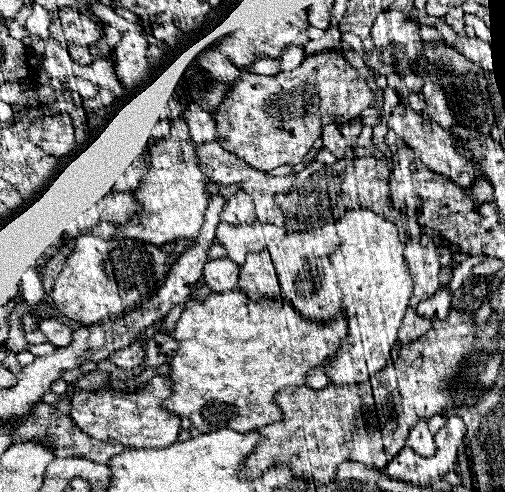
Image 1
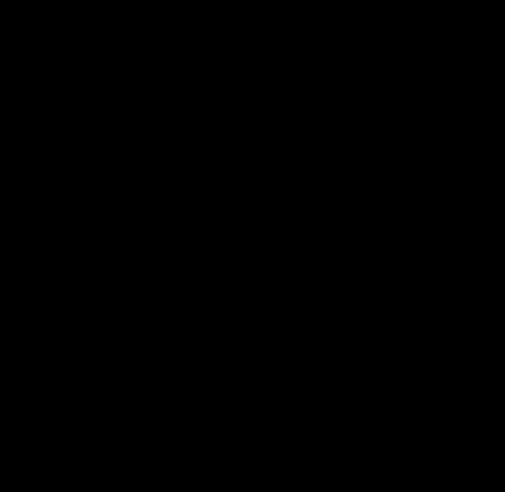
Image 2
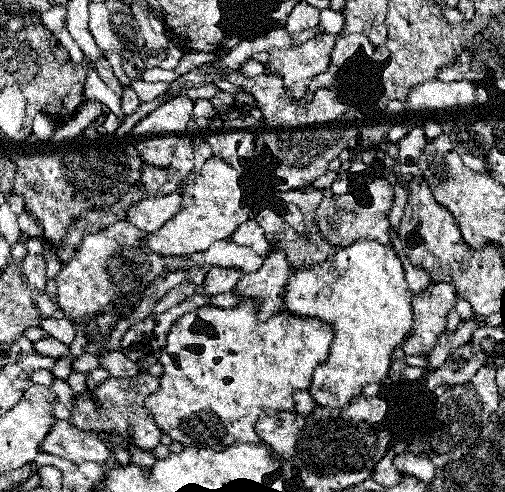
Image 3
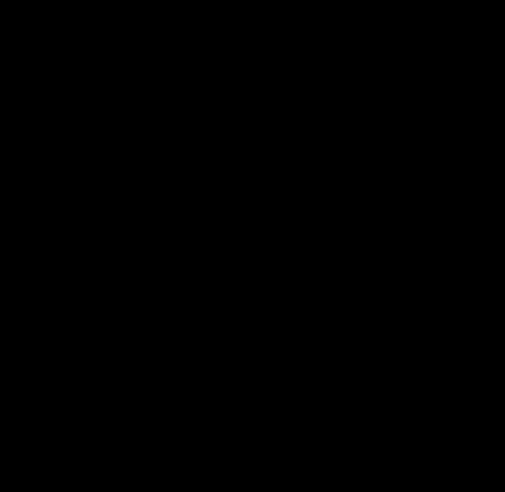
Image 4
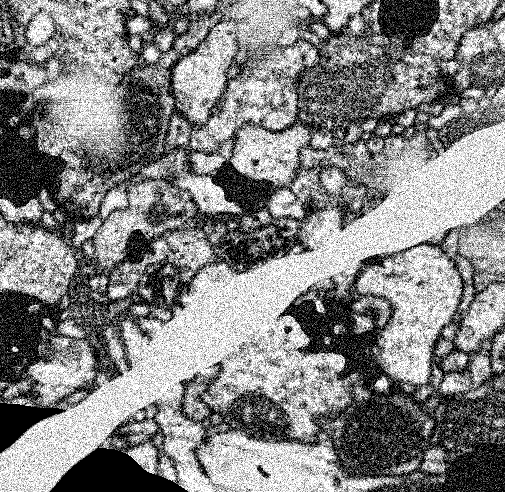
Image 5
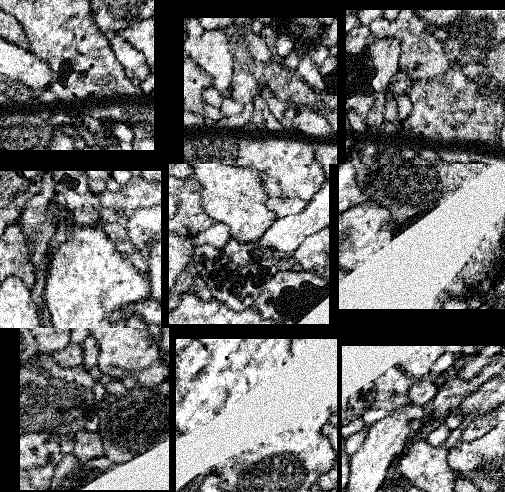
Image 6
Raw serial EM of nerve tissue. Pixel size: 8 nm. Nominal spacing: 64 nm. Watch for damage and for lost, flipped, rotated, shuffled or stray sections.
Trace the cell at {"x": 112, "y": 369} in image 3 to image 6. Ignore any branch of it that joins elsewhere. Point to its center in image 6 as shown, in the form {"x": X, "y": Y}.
{"x": 353, "y": 444}

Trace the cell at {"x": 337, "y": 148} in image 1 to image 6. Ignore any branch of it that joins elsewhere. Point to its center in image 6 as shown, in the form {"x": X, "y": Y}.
{"x": 97, "y": 176}

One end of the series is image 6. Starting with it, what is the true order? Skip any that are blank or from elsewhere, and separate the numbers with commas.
6, 5, 3, 1

